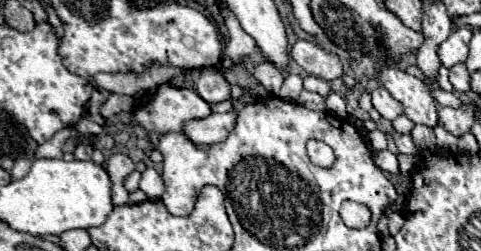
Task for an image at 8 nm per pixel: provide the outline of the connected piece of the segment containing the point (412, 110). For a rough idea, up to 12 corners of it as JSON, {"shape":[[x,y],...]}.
{"shape":[[396,66],[376,72],[404,114],[434,128],[438,102],[420,78]]}

